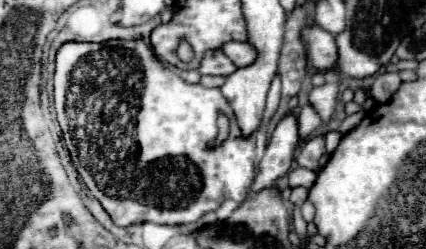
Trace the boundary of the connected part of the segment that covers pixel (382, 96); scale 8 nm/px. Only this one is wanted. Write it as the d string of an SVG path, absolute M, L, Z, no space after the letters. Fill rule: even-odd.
M380 73L372 85L372 97L376 103L388 103L400 89L402 79L398 73Z

